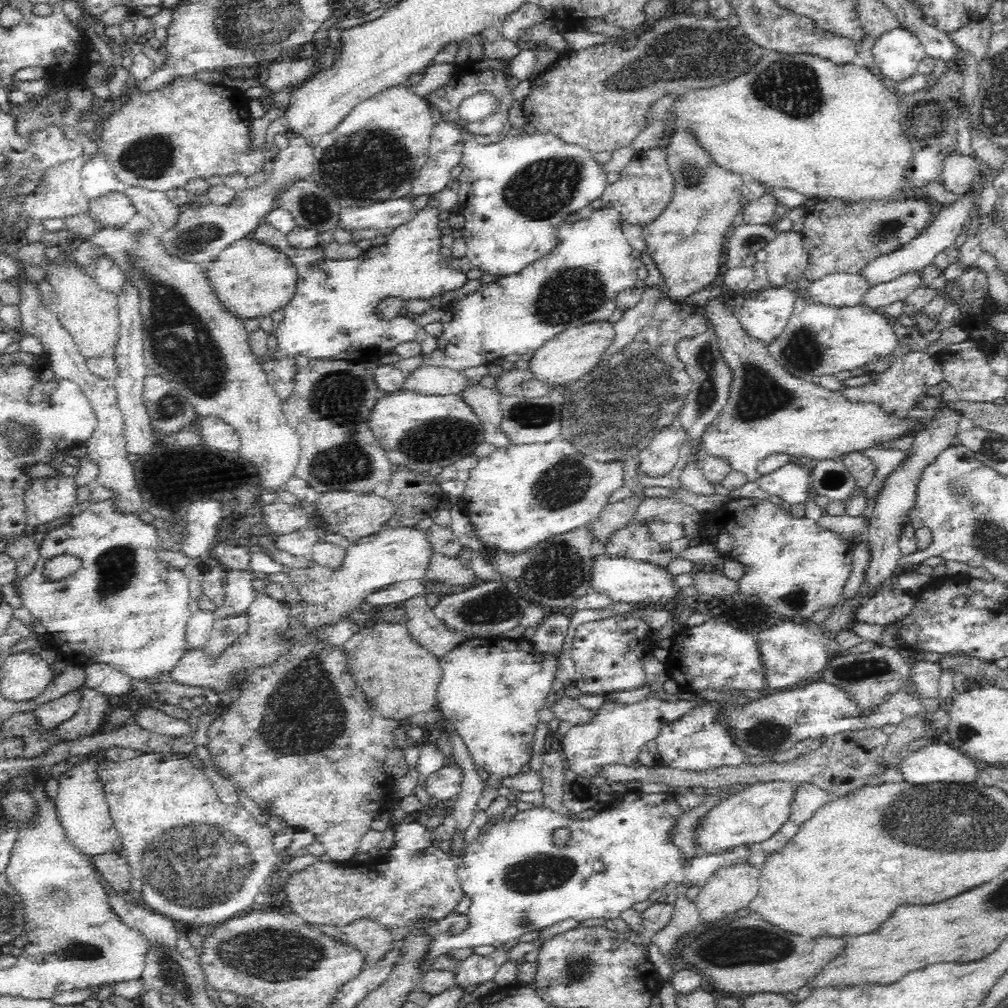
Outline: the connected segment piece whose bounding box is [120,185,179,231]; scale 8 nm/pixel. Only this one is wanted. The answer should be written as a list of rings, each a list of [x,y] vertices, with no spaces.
[[[123,185],[120,191],[130,199],[138,213],[156,224],[159,231],[174,225],[179,215],[179,207],[172,203],[165,193],[132,185]]]

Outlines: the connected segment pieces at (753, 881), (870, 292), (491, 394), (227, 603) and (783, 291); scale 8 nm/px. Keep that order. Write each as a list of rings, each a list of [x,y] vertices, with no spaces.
[[[734,861],[734,864],[720,866],[700,887],[699,895],[695,898],[700,918],[704,922],[721,923],[738,910],[748,907],[749,902],[759,891],[760,868],[752,866],[748,861]]]
[[[918,270],[917,272],[912,272],[912,274],[900,276],[900,278],[892,280],[892,282],[870,287],[862,295],[859,305],[865,306],[870,310],[879,311],[882,310],[884,306],[890,306],[890,304],[894,304],[894,302],[904,300],[907,294],[910,294],[910,292],[920,287],[922,287],[922,284]]]
[[[468,380],[466,388],[460,392],[460,399],[474,411],[482,423],[484,441],[496,447],[508,446],[511,442],[501,433],[499,424],[501,419],[500,395],[493,389],[483,388],[480,384],[472,384]]]
[[[226,571],[224,600],[213,611],[215,620],[249,615],[251,602],[257,594],[252,585],[254,579],[249,572]]]
[[[793,286],[768,287],[741,298],[741,326],[765,346],[774,342],[786,327],[796,296]]]

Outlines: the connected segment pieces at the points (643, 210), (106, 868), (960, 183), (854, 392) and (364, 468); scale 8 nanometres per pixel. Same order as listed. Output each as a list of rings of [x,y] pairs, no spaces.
[[[656,147],[635,153],[622,168],[618,180],[606,185],[601,200],[605,208],[617,210],[627,224],[642,227],[654,222],[668,208],[674,196],[674,188],[674,175],[668,166],[668,153],[665,148]]]
[[[124,852],[94,857],[91,863],[94,864],[94,870],[100,874],[102,882],[106,882],[106,886],[110,888],[110,892],[122,894],[131,890],[132,874],[124,858]]]
[[[954,150],[942,164],[940,179],[946,190],[962,195],[972,192],[983,173],[983,165],[973,155],[964,156]]]
[[[920,349],[894,359],[892,366],[877,376],[879,379],[876,384],[870,382],[861,387],[845,388],[840,392],[849,396],[849,400],[853,400],[853,402],[882,404],[887,412],[893,412],[894,415],[901,417],[910,414],[911,409],[914,408],[914,402],[920,394],[924,394],[928,388],[937,386],[939,382],[942,382],[944,378],[942,374],[942,367],[936,363],[936,358],[930,357],[923,349]]]
[[[312,360],[308,366],[299,368],[294,379],[296,385],[293,394],[286,403],[282,403],[282,411],[288,426],[298,433],[301,446],[295,476],[308,481],[312,488],[321,493],[329,490],[369,491],[378,483],[387,485],[396,469],[386,459],[385,452],[366,424],[367,416],[381,396],[366,361]]]

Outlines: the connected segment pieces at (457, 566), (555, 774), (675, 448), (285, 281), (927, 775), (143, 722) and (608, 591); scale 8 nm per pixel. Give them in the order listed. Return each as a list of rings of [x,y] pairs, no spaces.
[[[434,552],[430,555],[425,579],[433,584],[443,584],[444,587],[452,590],[479,582],[474,572],[465,566],[460,557],[442,556]]]
[[[547,749],[543,754],[542,762],[542,768],[538,772],[543,782],[541,792],[544,800],[542,800],[542,805],[549,808],[550,811],[576,821],[578,819],[577,814],[571,812],[563,804],[562,786],[564,786],[565,781],[563,773],[566,763],[565,759],[562,757],[562,754]]]
[[[666,426],[654,435],[650,444],[637,454],[639,474],[660,478],[672,472],[678,463],[678,452],[685,441],[685,430]]]
[[[249,237],[237,240],[217,254],[206,268],[207,280],[218,296],[219,305],[236,318],[270,315],[283,308],[295,291],[298,275],[287,254]]]
[[[946,740],[942,742],[944,744],[927,744],[903,760],[900,763],[903,780],[913,785],[928,782],[974,784],[980,774],[978,766],[974,764],[977,761],[966,758]]]
[[[142,708],[140,712],[133,715],[132,721],[146,730],[166,735],[185,735],[190,732],[188,720],[174,718],[159,709]]]
[[[608,553],[594,557],[590,584],[594,592],[604,594],[616,602],[649,602],[668,605],[674,598],[678,598],[677,592],[680,590],[673,585],[673,575],[666,568]]]

